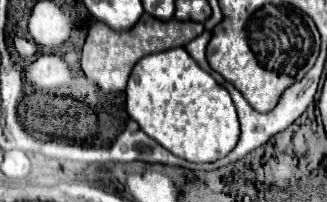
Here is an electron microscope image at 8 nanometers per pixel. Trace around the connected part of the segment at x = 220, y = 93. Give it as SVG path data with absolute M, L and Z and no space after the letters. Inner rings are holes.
M184 48L144 56L134 66L126 88L126 110L150 138L188 162L216 162L228 156L240 138L228 90L216 84Z

